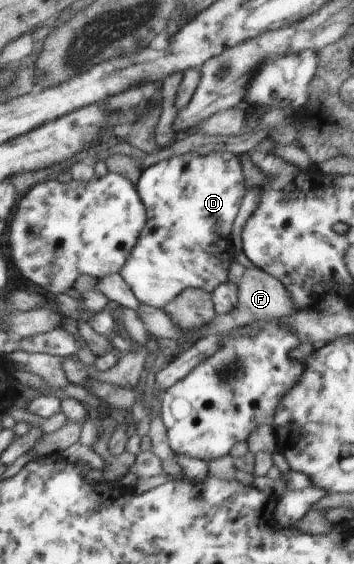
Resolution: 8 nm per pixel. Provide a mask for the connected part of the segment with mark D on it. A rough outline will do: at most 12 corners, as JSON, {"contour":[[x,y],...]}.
{"contour":[[236,151],[144,169],[148,221],[119,272],[141,304],[227,282]]}

